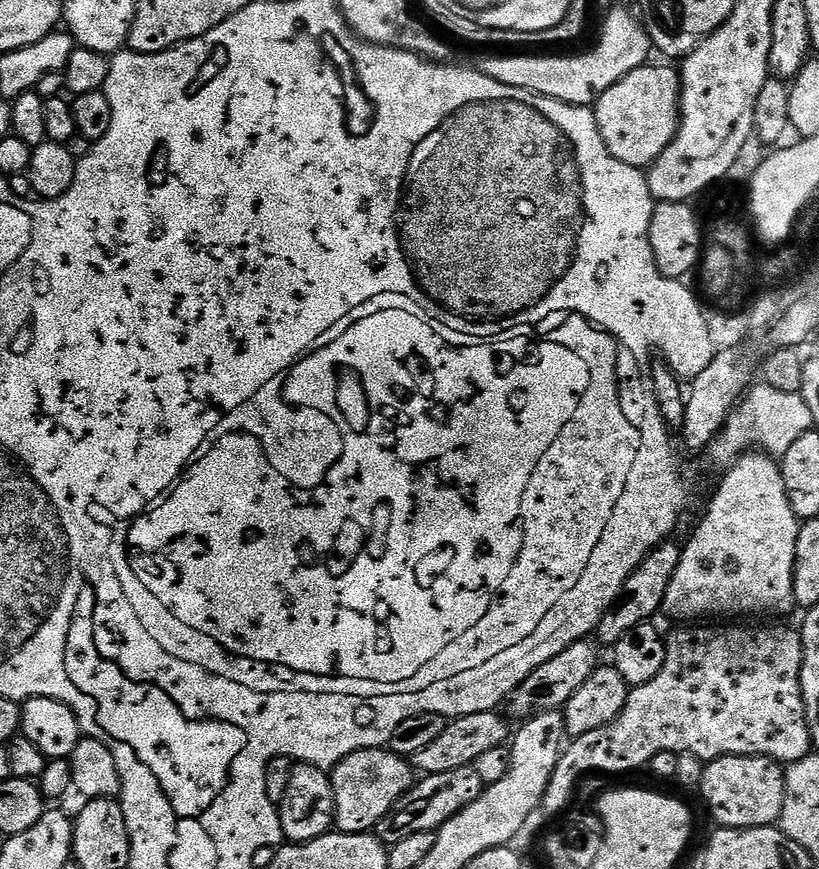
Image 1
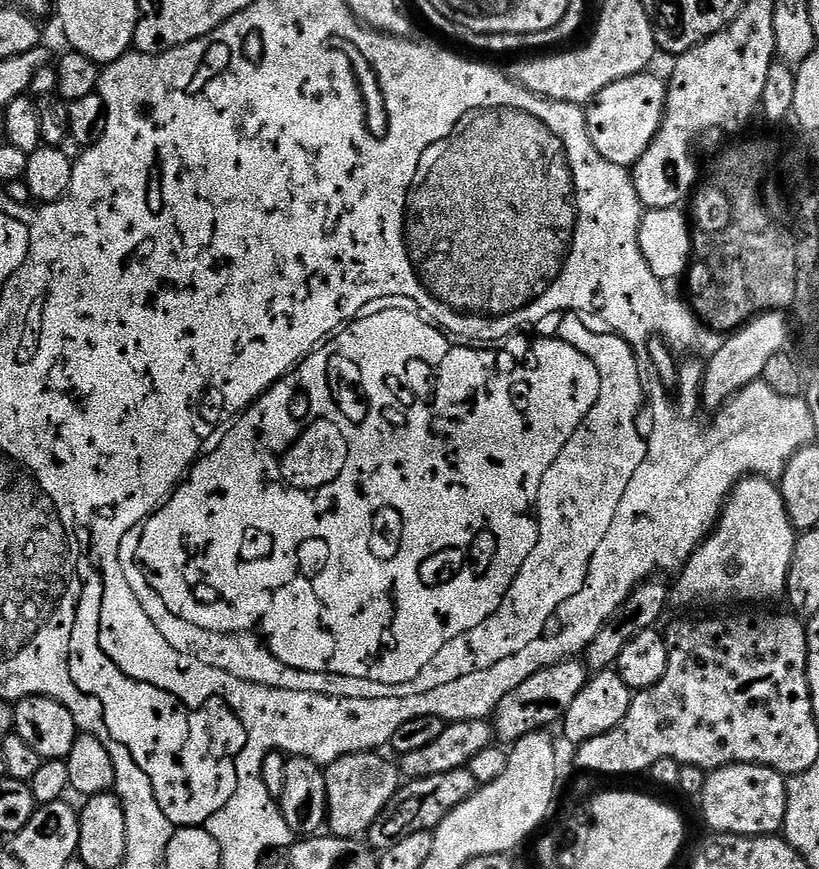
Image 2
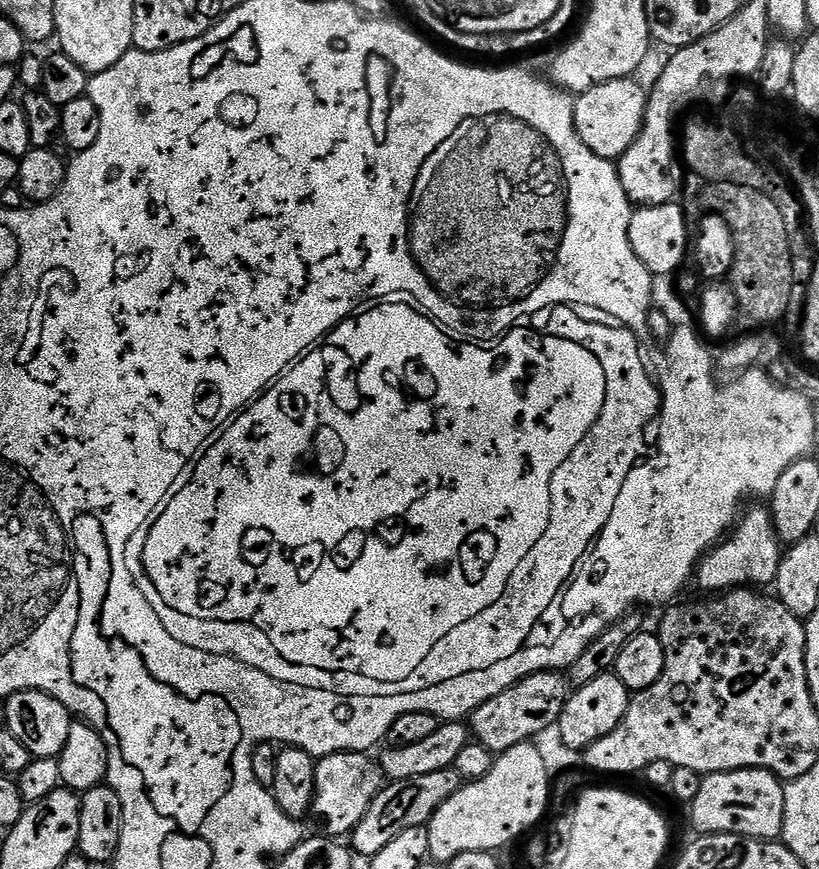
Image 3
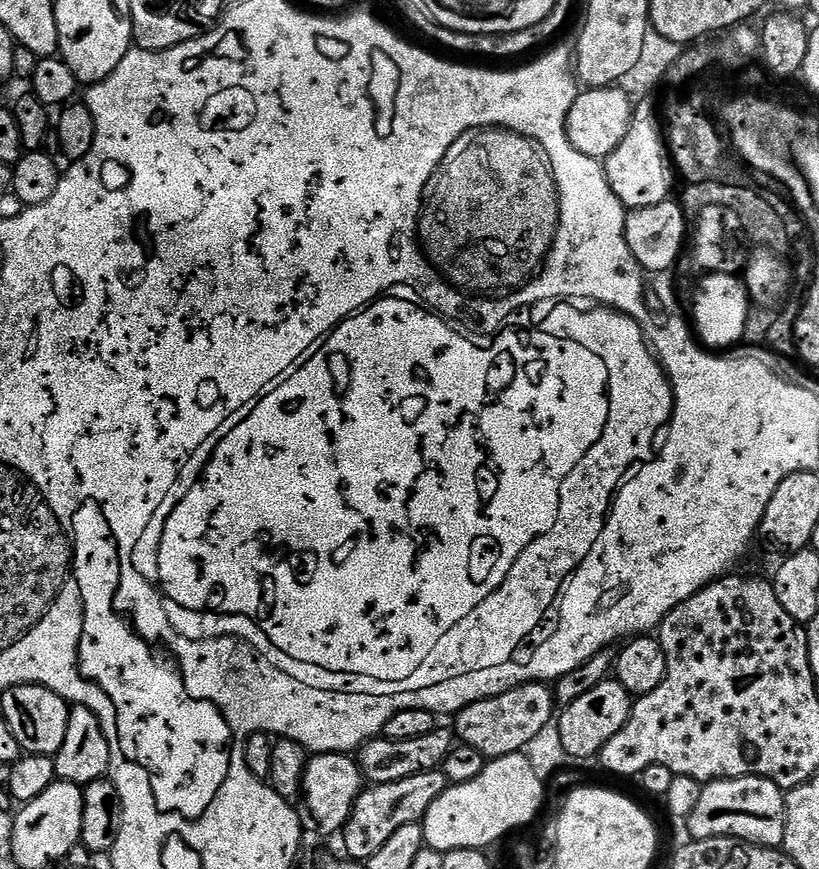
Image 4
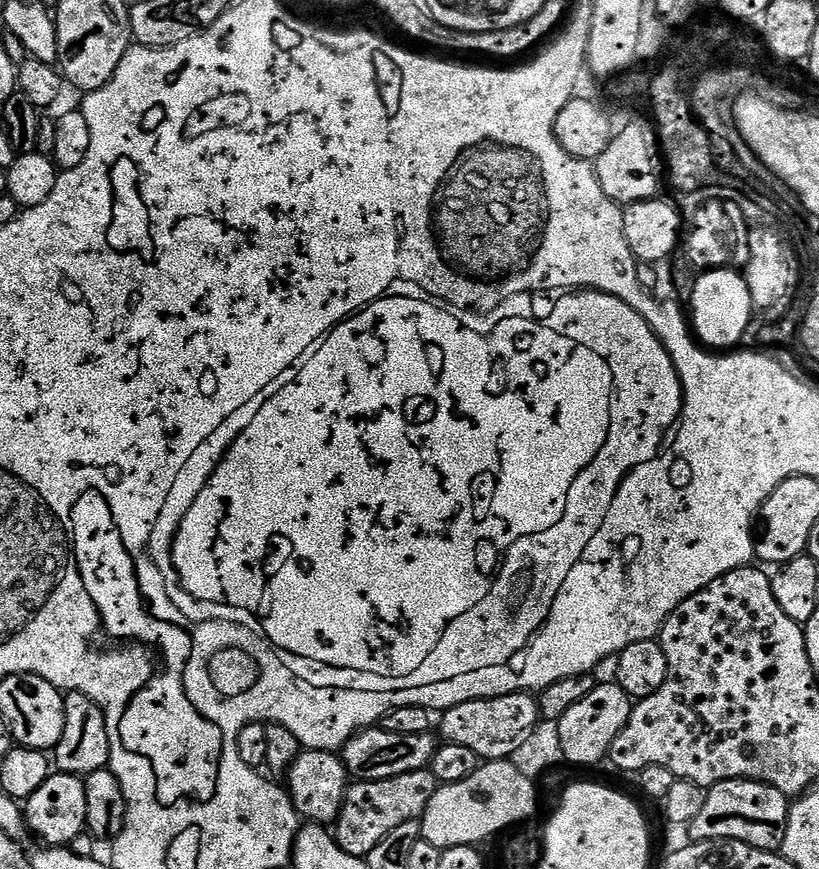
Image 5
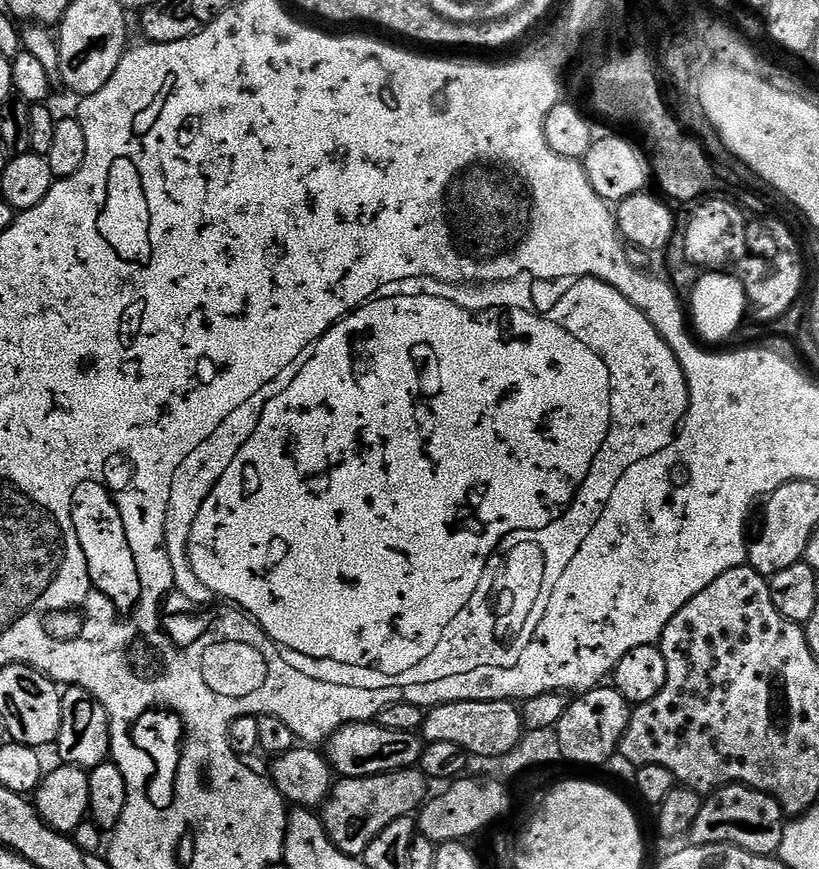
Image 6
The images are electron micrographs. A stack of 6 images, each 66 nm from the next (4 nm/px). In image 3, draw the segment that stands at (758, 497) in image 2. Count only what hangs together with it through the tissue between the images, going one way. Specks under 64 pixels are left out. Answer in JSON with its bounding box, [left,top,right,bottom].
[694,507,782,594]

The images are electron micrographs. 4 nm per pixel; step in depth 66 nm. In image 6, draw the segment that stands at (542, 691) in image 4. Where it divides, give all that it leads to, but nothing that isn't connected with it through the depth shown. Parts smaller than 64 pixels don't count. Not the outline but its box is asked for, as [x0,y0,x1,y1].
[422,700,525,757]

